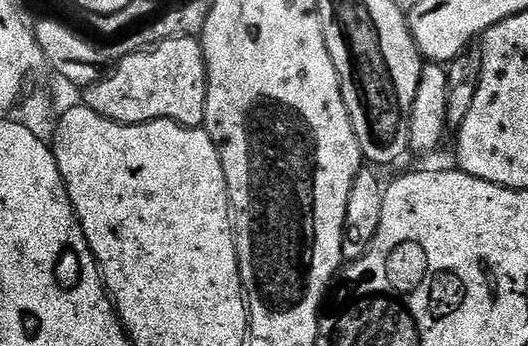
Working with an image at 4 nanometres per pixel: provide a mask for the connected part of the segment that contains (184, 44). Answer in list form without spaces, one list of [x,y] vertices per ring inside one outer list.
[[[197,37],[166,38],[158,45],[151,46],[150,49],[138,50],[136,53],[128,55],[126,59],[114,66],[113,69],[111,69],[106,75],[106,77],[102,79],[102,81],[96,82],[92,86],[85,87],[85,89],[81,91],[81,94],[81,101],[88,108],[92,108],[92,112],[96,112],[100,116],[104,116],[113,122],[123,122],[125,126],[167,118],[173,122],[180,123],[181,126],[192,126],[195,128],[201,127],[206,120],[206,61],[204,60],[202,43]]]

